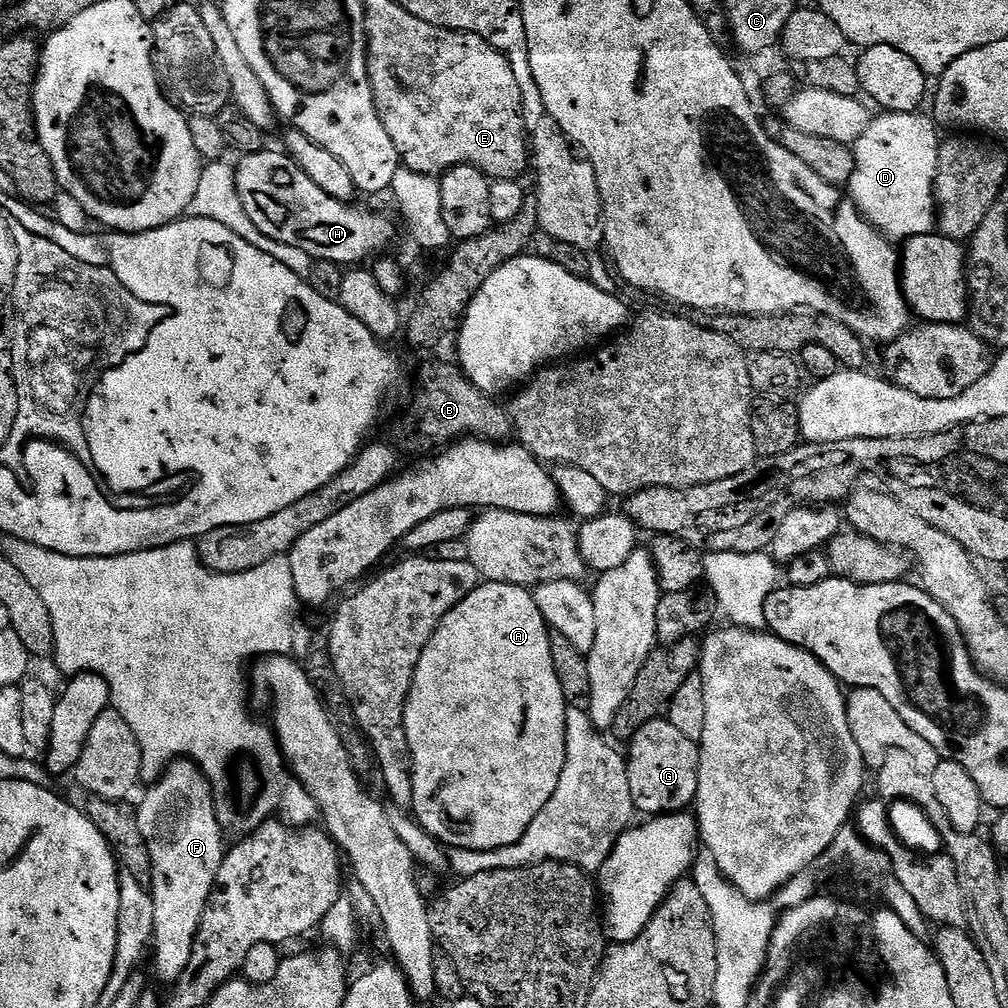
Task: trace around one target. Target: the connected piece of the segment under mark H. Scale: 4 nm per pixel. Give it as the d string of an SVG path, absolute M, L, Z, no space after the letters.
M283 151L249 152L243 157L241 164L235 165L236 189L242 198L242 206L246 214L250 214L250 222L266 234L266 238L274 238L274 242L282 242L286 246L294 246L298 250L306 250L313 260L329 260L341 266L360 266L371 261L383 248L392 244L396 236L396 228L380 212L367 212L364 208L352 208L351 203L326 194L315 182L310 182L291 156Z

